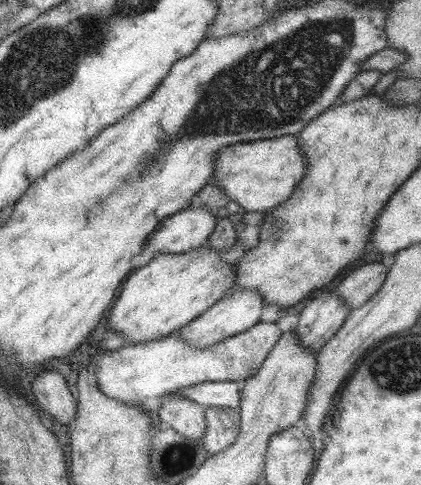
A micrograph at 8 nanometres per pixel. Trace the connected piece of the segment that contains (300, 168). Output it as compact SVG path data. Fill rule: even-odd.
M295 135L250 140L222 147L221 151L215 154L215 159L212 161L211 180L228 197L228 201L235 201L245 212L267 212L289 197L291 190L303 177L304 165L303 156L299 151L298 138Z

